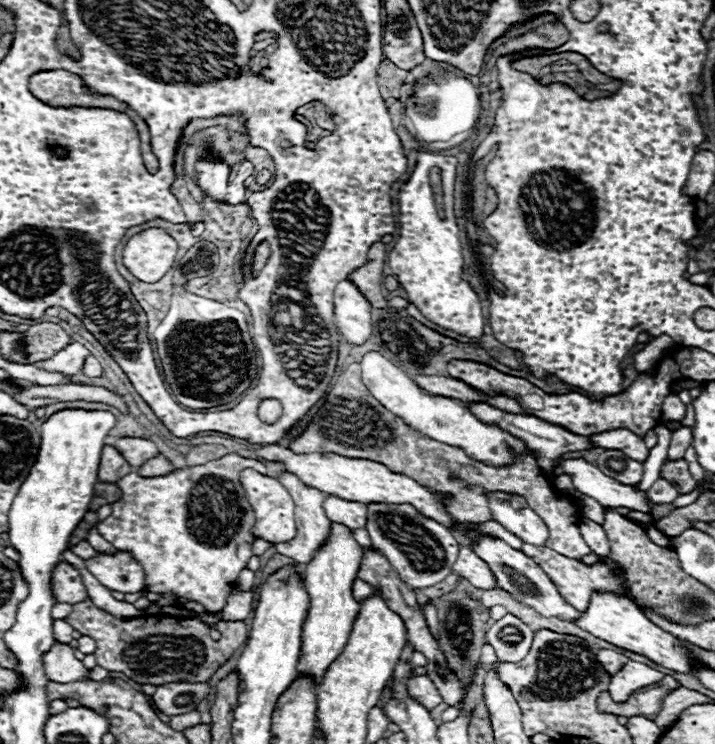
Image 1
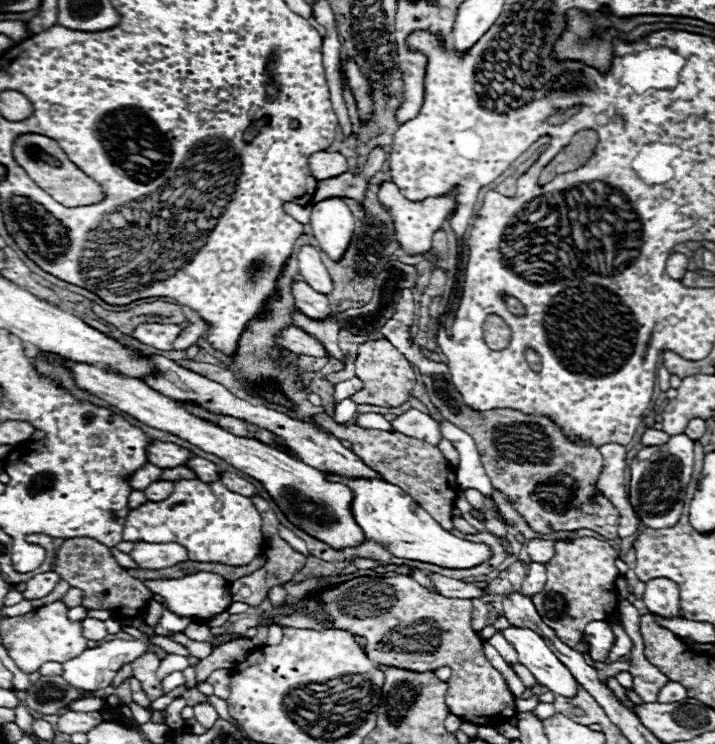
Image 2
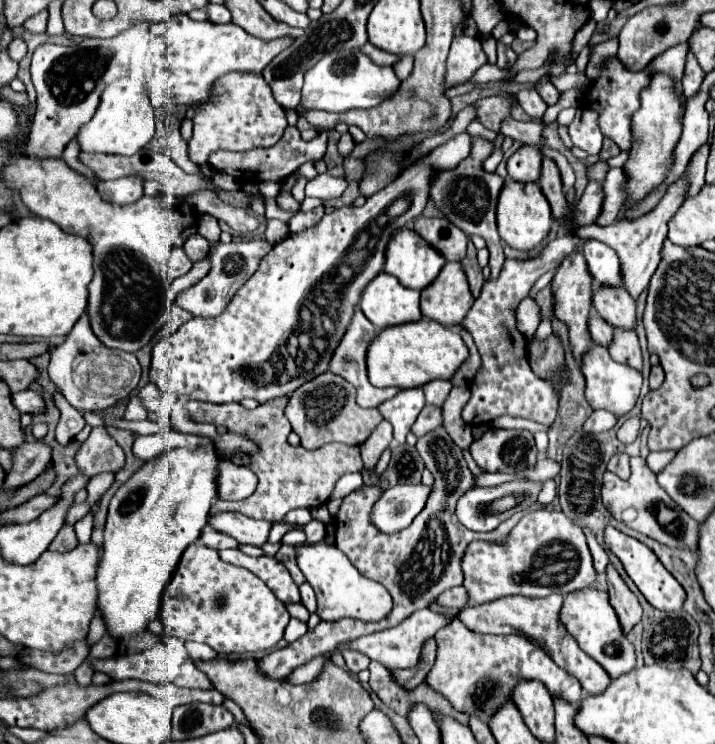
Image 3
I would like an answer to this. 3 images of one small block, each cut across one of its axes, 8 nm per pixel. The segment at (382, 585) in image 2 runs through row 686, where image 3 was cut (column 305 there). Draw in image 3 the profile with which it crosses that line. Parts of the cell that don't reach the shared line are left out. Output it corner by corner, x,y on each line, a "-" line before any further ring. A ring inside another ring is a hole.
276,398
266,404
260,404
256,410
246,410
242,404
212,404
212,402
188,402
186,410
192,422
210,422
214,426
222,426
230,432
242,434
254,440
260,446
258,454
252,454
252,472
258,476
258,488
252,496
240,501
223,501
218,499
212,506
209,516
218,512
240,512
248,518
282,522
290,510
296,508
318,508
326,504
332,496
332,490
342,474
360,472
362,458
358,446
338,444
336,456
334,450
298,450
286,442
290,434
290,424
284,416
284,408
288,398
-
336,460
336,466
334,466

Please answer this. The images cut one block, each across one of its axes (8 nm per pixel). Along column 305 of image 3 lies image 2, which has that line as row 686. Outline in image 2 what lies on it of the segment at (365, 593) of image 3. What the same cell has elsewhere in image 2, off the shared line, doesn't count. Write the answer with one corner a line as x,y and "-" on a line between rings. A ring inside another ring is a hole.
510,626
498,632
514,646
518,652
518,662
526,666
542,686
560,696
576,694
578,682
534,630

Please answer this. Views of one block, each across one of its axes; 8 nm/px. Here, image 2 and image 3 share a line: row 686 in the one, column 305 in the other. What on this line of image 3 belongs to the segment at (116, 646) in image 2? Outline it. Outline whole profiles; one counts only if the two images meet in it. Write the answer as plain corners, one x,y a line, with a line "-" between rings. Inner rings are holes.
358,50
348,52
330,52
304,76
302,88
302,106
308,110
326,110
326,112
346,112
352,108
374,108
384,100
392,98
400,88
400,80
390,66
374,64
366,54

